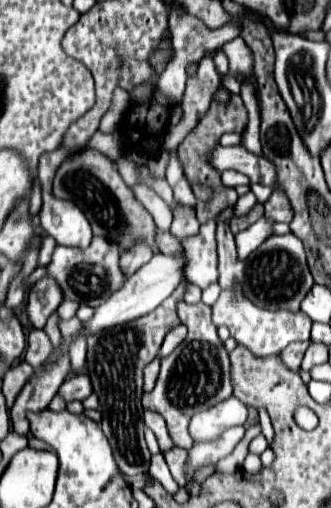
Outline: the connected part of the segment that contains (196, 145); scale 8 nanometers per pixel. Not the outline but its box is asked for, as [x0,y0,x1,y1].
[177,94,247,184]

